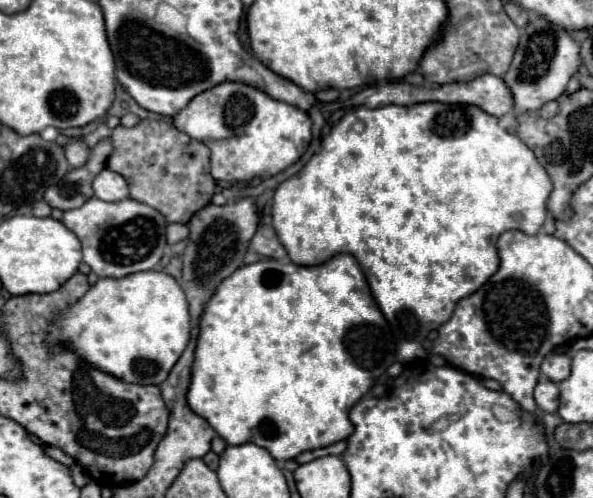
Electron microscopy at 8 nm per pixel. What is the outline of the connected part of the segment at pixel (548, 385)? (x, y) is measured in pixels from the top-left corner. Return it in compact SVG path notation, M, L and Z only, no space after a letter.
M541 378L535 386L535 402L541 412L557 412L559 408L559 386L547 378Z

